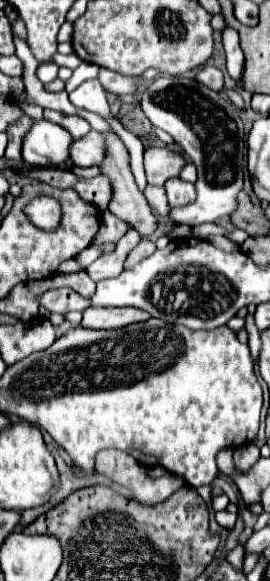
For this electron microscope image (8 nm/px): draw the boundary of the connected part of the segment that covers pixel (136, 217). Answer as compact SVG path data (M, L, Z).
M102 133L102 135L106 139L106 159L100 165L100 173L106 175L110 179L110 183L114 185L114 197L110 201L108 211L114 213L118 219L126 221L130 225L130 229L136 229L140 233L140 237L150 237L156 231L156 227L158 227L158 219L154 217L150 205L146 203L146 197L136 187L134 175L130 171L130 155L128 155L128 149L124 147L124 143L120 141L120 137L116 133Z

